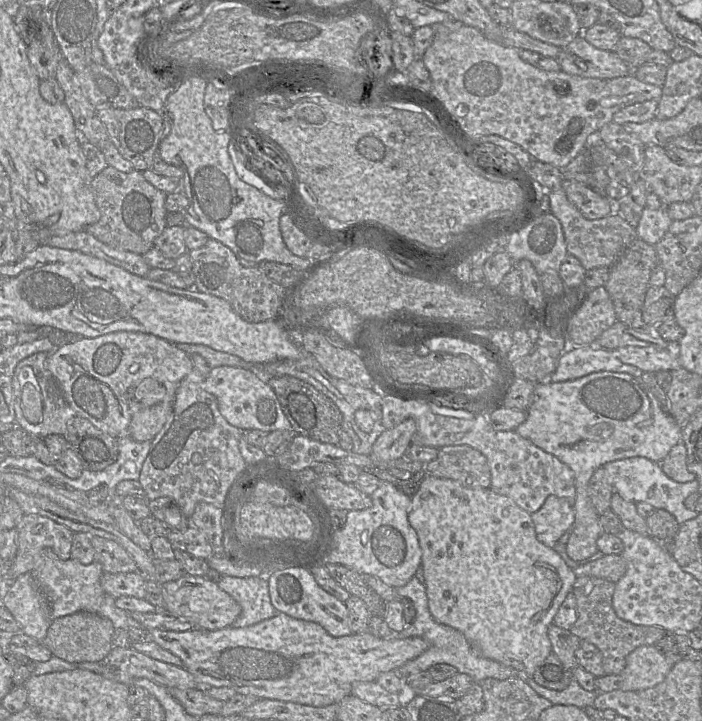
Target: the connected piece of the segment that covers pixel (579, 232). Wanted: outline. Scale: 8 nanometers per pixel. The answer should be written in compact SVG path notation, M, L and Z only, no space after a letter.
M564 189L549 192L550 211L560 221L566 241L568 254L575 256L585 270L610 268L622 253L638 238L637 232L619 213L597 219L586 219L569 202Z

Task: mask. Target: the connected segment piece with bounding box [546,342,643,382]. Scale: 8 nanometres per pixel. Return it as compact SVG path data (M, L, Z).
M595 342L587 346L569 346L559 357L556 370L546 381L564 382L601 371L641 377L642 370L624 364L612 351L602 348Z

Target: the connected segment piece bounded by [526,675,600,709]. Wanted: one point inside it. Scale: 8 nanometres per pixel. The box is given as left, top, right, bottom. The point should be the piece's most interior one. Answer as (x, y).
(574, 694)

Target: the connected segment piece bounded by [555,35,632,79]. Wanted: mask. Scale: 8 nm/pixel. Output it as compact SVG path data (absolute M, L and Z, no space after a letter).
M582 35L562 47L555 60L565 73L585 78L613 79L632 73L630 67L614 51L600 50L588 43Z

